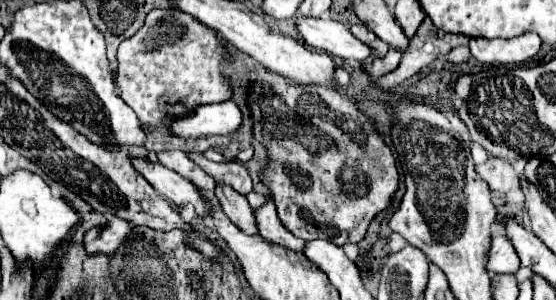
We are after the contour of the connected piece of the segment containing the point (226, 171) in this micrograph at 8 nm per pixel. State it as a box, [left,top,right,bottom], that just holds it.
[188,153,252,195]

